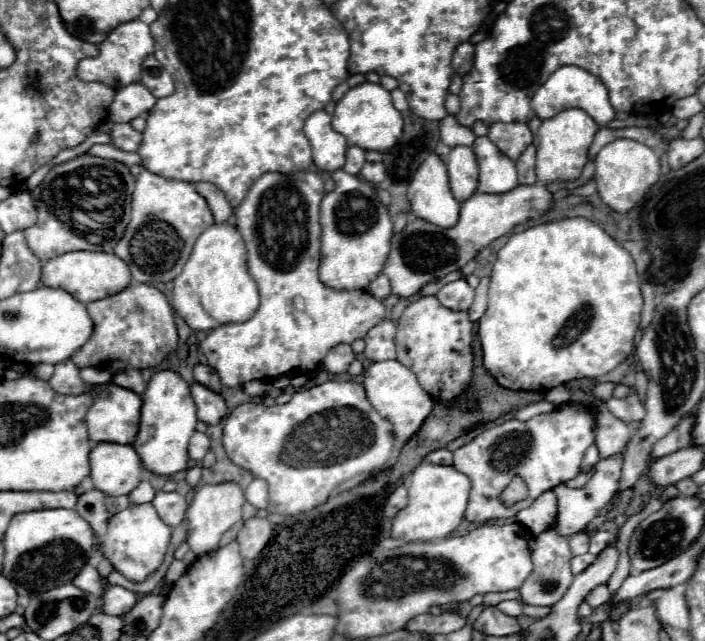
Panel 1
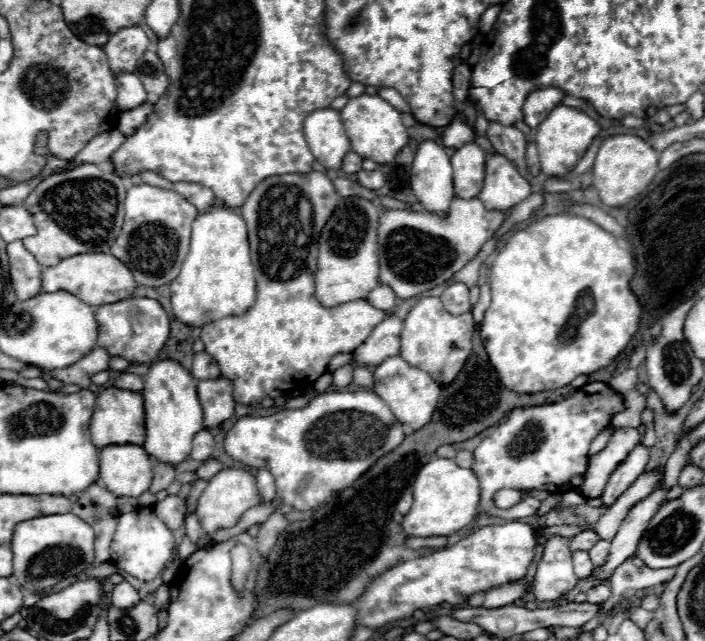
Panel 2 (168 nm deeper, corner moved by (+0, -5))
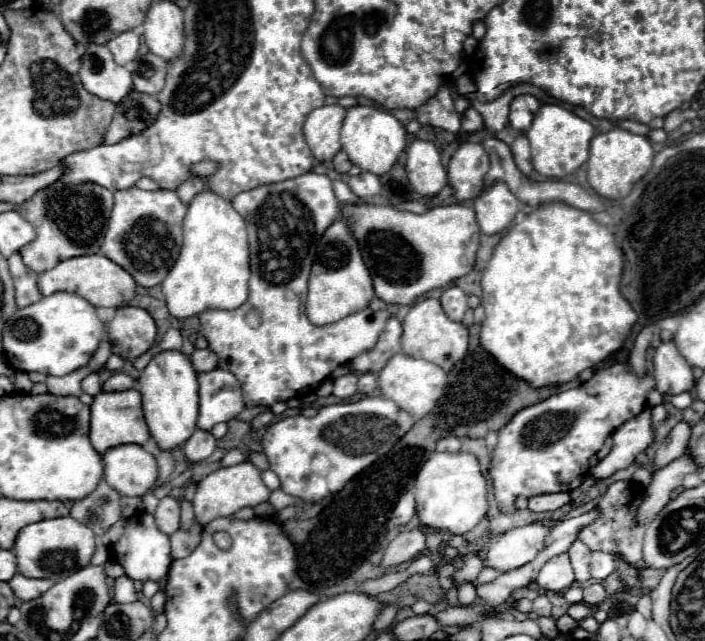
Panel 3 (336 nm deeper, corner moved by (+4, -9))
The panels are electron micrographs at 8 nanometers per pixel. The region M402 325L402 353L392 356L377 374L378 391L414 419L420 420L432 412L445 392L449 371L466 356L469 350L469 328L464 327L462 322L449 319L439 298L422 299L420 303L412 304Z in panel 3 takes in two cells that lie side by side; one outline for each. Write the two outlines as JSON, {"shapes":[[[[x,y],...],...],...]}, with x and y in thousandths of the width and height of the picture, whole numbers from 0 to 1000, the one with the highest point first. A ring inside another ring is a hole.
{"shapes":[[[[623,465],[599,466],[596,473],[584,474],[584,482],[573,495],[570,507],[573,507],[573,518],[569,524],[570,551],[617,566],[630,579],[641,577],[665,546],[665,512],[658,510],[655,502],[637,498],[624,476]]],[[[563,551],[552,560],[549,569],[535,583],[539,616],[559,626],[567,638],[582,644],[590,655],[613,643],[613,637],[628,618],[637,580],[601,560],[591,560]]]]}

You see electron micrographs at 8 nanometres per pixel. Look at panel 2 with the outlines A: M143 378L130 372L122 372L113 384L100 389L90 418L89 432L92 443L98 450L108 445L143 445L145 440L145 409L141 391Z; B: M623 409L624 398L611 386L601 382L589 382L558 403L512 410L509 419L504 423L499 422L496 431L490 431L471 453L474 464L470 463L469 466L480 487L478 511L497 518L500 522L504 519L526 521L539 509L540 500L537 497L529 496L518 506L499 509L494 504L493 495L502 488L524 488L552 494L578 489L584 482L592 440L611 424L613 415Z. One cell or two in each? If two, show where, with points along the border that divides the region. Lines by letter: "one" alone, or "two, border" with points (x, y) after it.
A: two, border (110, 384), (119, 388), (140, 392)
B: one

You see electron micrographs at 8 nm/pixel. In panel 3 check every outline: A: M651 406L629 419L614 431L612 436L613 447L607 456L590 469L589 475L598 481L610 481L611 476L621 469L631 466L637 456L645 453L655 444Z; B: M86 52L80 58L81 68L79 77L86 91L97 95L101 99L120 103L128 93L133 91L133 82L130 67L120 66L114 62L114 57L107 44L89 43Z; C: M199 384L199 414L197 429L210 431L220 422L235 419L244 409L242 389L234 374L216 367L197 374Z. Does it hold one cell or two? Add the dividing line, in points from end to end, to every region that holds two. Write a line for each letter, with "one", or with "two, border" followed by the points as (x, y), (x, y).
A: one
B: one
C: one

